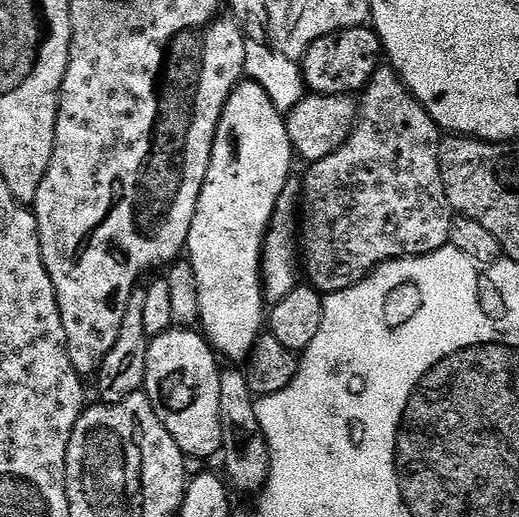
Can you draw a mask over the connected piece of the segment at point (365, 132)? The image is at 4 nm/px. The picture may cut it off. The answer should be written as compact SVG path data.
M391 66L377 68L370 82L365 86L358 100L358 115L356 125L346 142L334 154L315 161L312 168L305 176L302 176L302 223L298 228L298 240L302 245L302 268L308 271L307 283L321 294L346 290L358 282L362 282L380 264L388 260L403 260L405 256L425 256L431 252L437 252L440 248L449 247L450 226L454 219L454 213L450 202L446 198L446 190L440 173L440 141L442 129L436 125L434 118L426 114L426 110L414 98L414 94L404 84L404 79L398 75Z

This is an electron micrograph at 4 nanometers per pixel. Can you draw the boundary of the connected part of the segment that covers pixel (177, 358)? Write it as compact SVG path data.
M169 330L155 337L148 346L143 391L154 406L162 426L166 426L174 442L178 442L178 446L188 458L217 455L222 446L222 422L218 418L222 368L221 365L216 365L216 360L218 361L218 356L212 345L196 330Z

